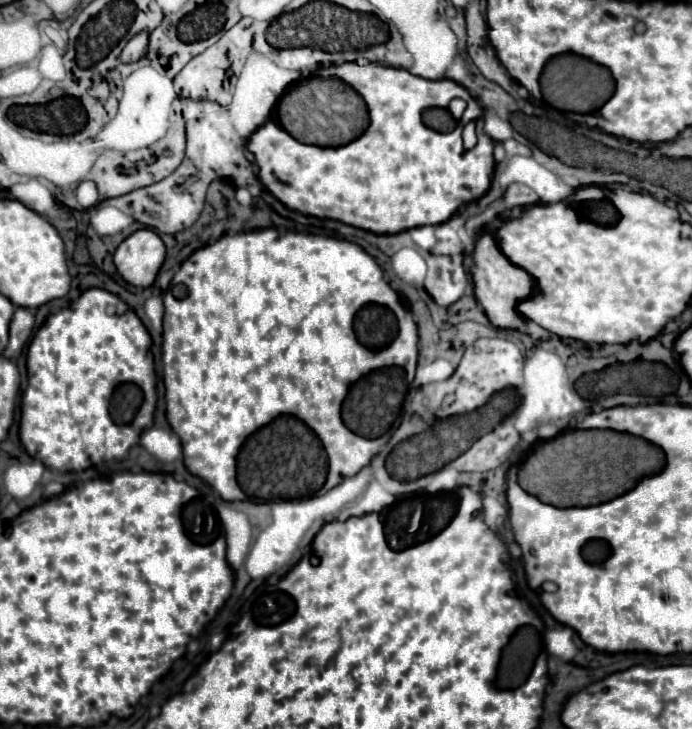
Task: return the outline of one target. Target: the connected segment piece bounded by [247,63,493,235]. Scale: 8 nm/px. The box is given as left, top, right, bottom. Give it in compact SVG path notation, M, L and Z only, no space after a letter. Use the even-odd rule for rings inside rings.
M343 63L319 69L317 73L323 77L339 77L345 83L349 83L357 93L361 93L361 97L369 107L371 123L369 129L359 139L351 141L349 145L343 145L341 149L317 149L315 145L299 143L285 129L281 129L278 117L268 120L251 135L247 147L249 151L253 151L255 161L259 165L259 181L289 209L295 209L305 215L315 215L321 219L337 219L373 233L393 235L421 225L439 225L447 221L461 205L473 203L489 191L493 169L487 169L489 165L487 161L473 157L477 153L471 153L469 159L467 157L469 151L465 151L463 147L461 137L463 125L483 117L481 105L467 93L467 89L463 89L451 79L429 81L409 73L407 69L383 67L377 63L369 65ZM453 97L467 99L467 108L460 120L461 123L457 123L451 133L439 133L435 129L429 129L421 121L423 111L435 107L445 109Z

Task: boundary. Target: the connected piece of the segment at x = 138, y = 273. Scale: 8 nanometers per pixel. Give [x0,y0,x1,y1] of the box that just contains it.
[113,229,165,287]

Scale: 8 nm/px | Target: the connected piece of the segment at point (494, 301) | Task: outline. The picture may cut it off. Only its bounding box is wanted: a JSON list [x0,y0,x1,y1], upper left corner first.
[469,233,535,333]

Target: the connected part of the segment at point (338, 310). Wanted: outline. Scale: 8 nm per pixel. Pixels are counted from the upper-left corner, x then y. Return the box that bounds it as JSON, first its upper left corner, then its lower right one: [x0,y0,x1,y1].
[163,229,418,501]

